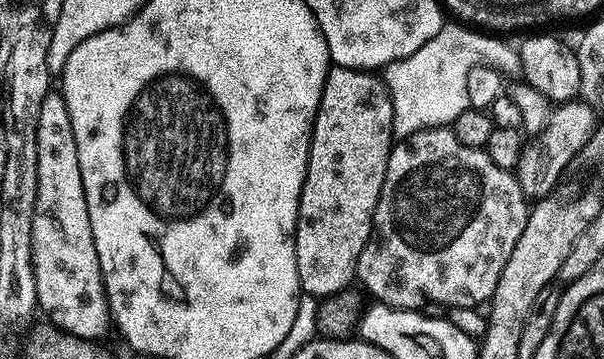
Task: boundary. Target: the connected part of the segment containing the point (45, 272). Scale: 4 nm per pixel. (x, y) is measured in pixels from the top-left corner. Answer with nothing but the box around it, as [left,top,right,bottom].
[31,89,113,340]

